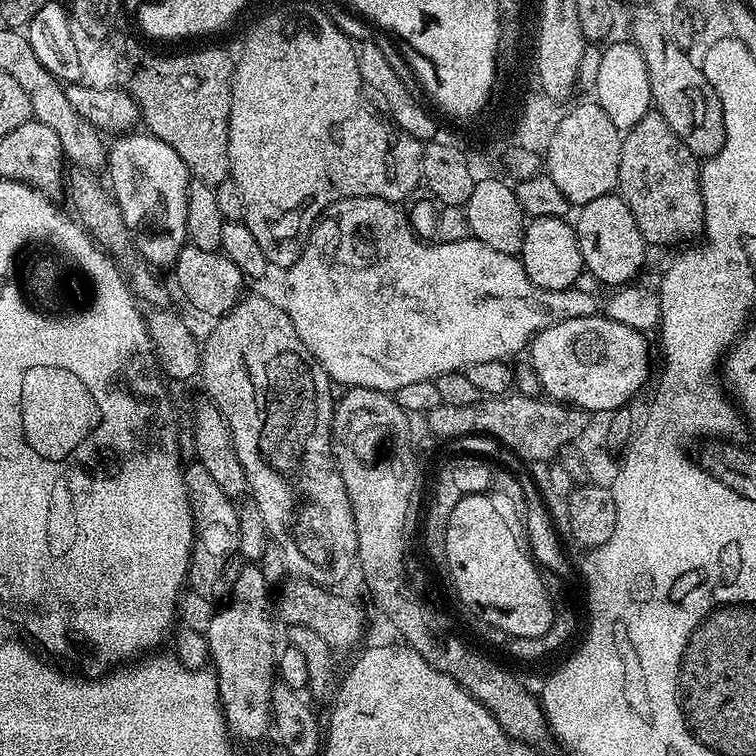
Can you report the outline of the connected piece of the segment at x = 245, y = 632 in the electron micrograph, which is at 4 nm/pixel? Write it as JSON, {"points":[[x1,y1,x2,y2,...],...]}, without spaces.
{"points":[[254,562,243,563,233,584,231,594,226,603,204,628,208,642,209,659,216,663,220,670,217,676,222,678,222,694,228,711,232,728,242,736,258,736,266,726,266,706,268,706,268,686,270,686,270,664,272,664,272,650,270,650,270,630,266,620,266,598,264,598,264,582,262,577,265,569]]}

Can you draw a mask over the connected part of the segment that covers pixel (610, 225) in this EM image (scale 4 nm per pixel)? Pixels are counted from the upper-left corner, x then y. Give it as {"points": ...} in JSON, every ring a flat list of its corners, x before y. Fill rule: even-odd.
{"points":[[613,194,579,205,577,212,580,213,574,219,574,227,586,271,594,274,604,286,631,285,644,264,646,245,638,222,634,222,634,214,630,214,630,206,626,206,619,194]]}

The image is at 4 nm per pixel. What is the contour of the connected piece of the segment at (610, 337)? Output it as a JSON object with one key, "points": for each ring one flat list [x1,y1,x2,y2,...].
{"points":[[606,314,579,316,552,324,536,333,530,345,530,363,537,372,543,391,553,401,583,409,588,414,615,412,623,409,648,380,648,339,645,333,622,326,622,322,614,322]]}

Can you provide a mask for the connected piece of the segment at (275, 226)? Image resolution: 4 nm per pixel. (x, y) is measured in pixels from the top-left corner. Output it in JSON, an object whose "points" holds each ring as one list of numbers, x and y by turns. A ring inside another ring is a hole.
{"points":[[314,6,307,8,288,8,285,12,272,12,269,16,264,16,252,29,248,32,248,37,244,40,244,49,237,55,234,60,234,67,237,69,235,99,230,104,230,122,228,123,228,153,230,154,230,178,238,186,238,190,242,190,242,202,244,203,244,219,242,223,250,230,250,234,254,234,254,238,258,238,258,246,262,246,262,254,266,254,269,265,275,268,291,268,292,264,300,257,301,250,312,233,312,228,316,221,319,220,321,214,328,209,334,202,345,200,346,198,354,198,355,196,377,196,383,200,391,200,393,202,407,201,413,195,412,191,416,187,421,187,422,177,422,154,424,153,424,144,415,140,410,134,401,132,399,128,395,128,393,132,388,132,391,126,391,119,379,116,372,109,372,104,367,100,364,86,358,86,358,78,360,71,358,64,353,60,352,56,356,52,350,52,348,44,345,43,349,37,340,29,333,18,325,19,322,15,317,15],[388,168,388,178,376,178,378,184,382,186,358,186,356,188,356,178,358,184,362,184,362,176,384,176]]}

